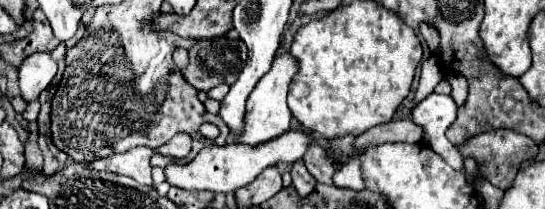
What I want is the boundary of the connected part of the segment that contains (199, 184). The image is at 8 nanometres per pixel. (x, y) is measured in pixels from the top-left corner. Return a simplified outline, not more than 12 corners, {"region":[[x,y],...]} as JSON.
{"region":[[289,129],[263,145],[207,145],[165,179],[185,191],[229,193],[267,165],[295,163],[315,141],[351,149],[355,135],[323,139]]}

